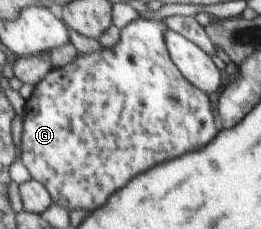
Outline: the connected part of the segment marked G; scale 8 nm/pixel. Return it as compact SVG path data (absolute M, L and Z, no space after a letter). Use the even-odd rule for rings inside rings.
M142 18L130 22L127 26L120 30L120 37L117 44L112 47L102 47L101 50L92 53L78 53L73 62L62 66L61 68L52 68L41 82L38 82L33 89L32 95L26 100L23 112L23 133L20 144L20 159L29 170L32 179L39 181L49 191L52 198L52 204L61 205L69 210L87 210L93 212L99 206L103 206L107 202L107 198L117 192L119 188L123 188L131 178L135 178L137 174L149 170L155 164L161 164L165 160L173 160L183 156L185 152L193 152L193 150L201 150L205 144L209 144L217 135L217 126L215 125L215 116L213 116L213 108L209 102L207 93L193 86L179 72L175 63L171 60L164 39L164 32L167 30L164 20L156 18Z

